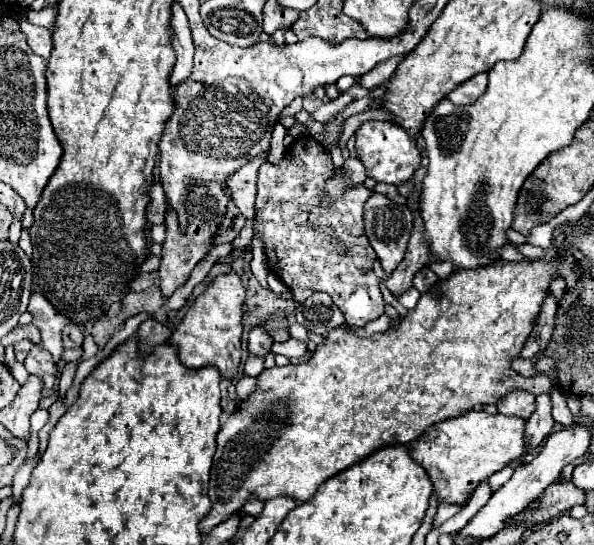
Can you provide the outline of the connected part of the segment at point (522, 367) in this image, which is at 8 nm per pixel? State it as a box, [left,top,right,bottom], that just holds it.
[512,357,536,377]

